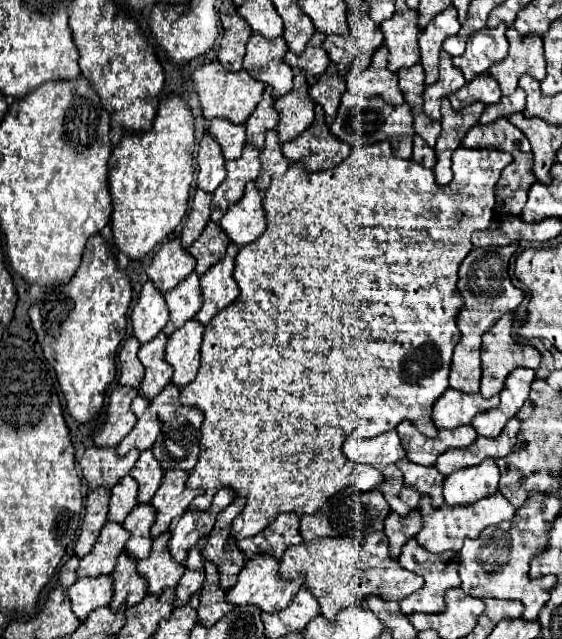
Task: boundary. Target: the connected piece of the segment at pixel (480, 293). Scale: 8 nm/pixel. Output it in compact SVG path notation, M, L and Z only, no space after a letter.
M516 244L500 246L500 248L474 248L460 264L458 270L458 290L464 298L464 304L456 316L456 324L460 330L460 342L454 348L452 370L450 370L450 388L460 390L464 394L480 392L480 376L482 376L482 360L480 360L480 342L482 334L498 322L500 316L514 312L518 304L524 300L524 292L514 288L508 276L508 262L514 254Z

